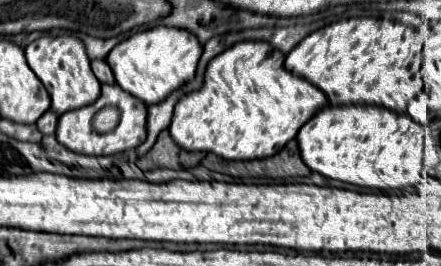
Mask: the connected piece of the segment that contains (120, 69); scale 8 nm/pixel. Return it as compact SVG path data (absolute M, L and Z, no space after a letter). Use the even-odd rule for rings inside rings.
M153 27L121 41L109 55L107 63L121 89L141 99L145 105L161 103L173 89L179 89L195 77L197 61L201 57L201 43L193 33L173 27Z

